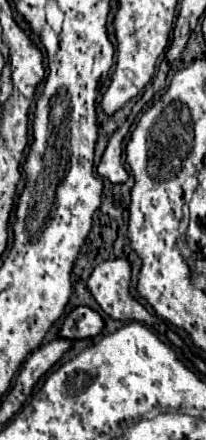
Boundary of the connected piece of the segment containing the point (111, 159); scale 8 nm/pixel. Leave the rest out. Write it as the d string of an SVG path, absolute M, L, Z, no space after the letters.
M131 119L113 133L113 137L109 139L109 145L101 157L101 163L97 167L97 173L101 177L107 177L113 183L125 183L129 179L129 173L123 163L123 139L129 133L129 127L131 127Z

